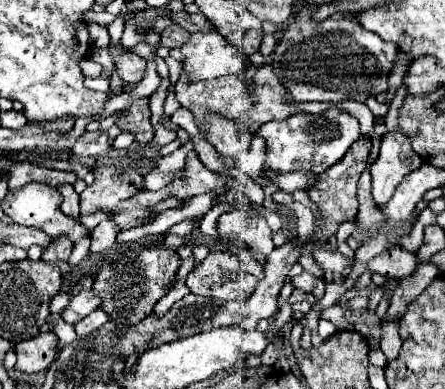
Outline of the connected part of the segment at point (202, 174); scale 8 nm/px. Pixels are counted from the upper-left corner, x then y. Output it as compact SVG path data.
M191 150L187 154L185 160L185 174L183 178L175 178L173 182L169 182L169 198L177 198L177 200L185 200L197 194L205 194L205 192L213 192L217 188L225 188L227 190L227 182L219 180L215 172L207 170L205 164L199 160L197 152Z

